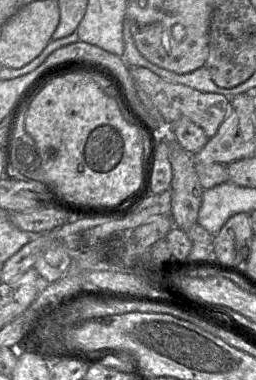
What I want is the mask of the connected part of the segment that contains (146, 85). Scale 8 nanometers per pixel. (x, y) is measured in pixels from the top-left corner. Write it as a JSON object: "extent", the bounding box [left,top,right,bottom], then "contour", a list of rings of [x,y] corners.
{"extent":[130,67,230,138],"contour":[[[130,67],[137,85],[147,94],[167,125],[181,118],[188,118],[200,126],[208,138],[212,138],[229,113],[230,99],[222,94],[201,92],[183,84],[169,82],[144,67]]]}

